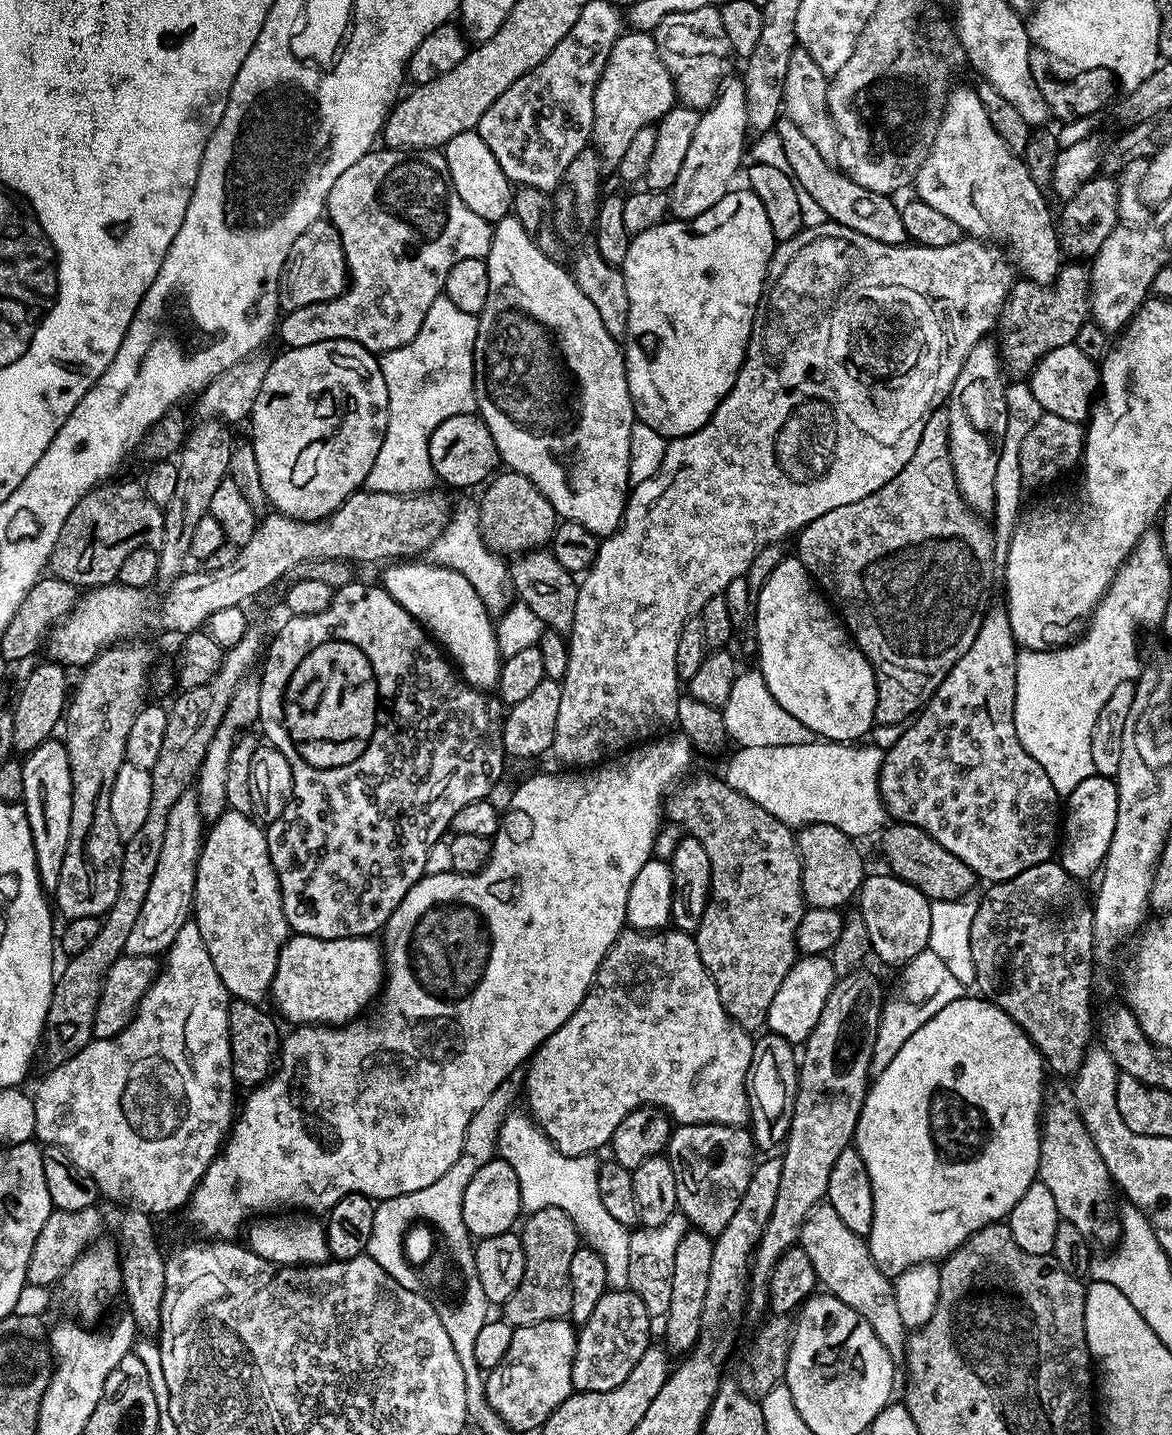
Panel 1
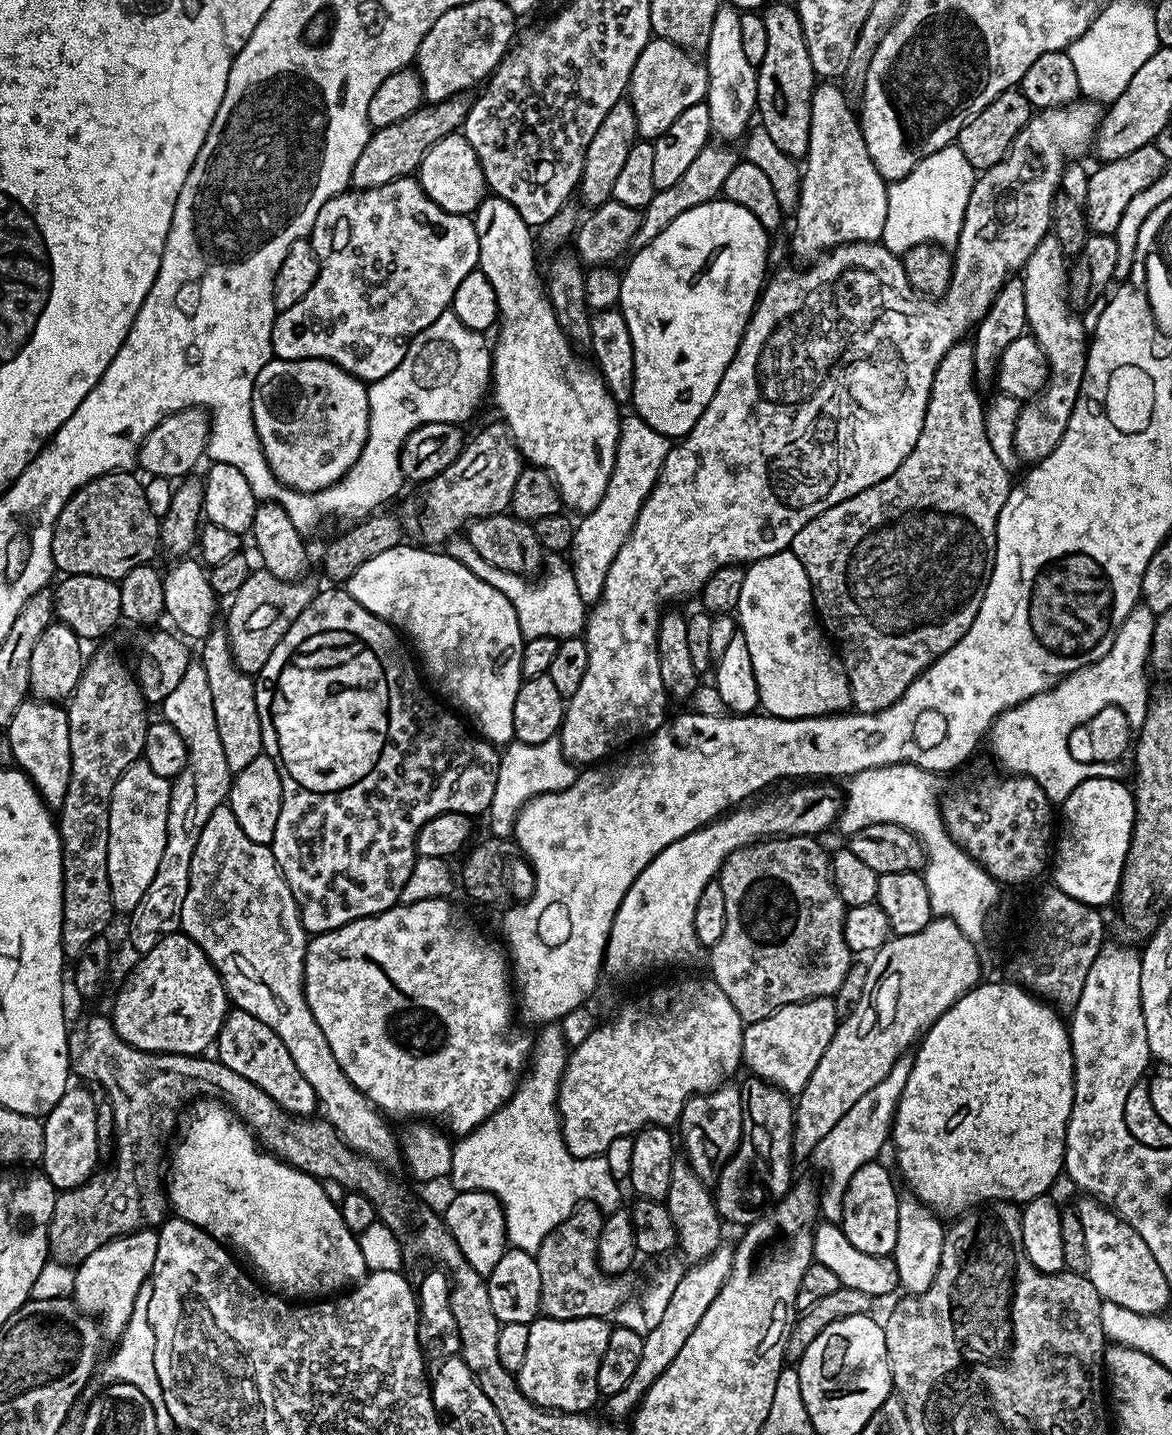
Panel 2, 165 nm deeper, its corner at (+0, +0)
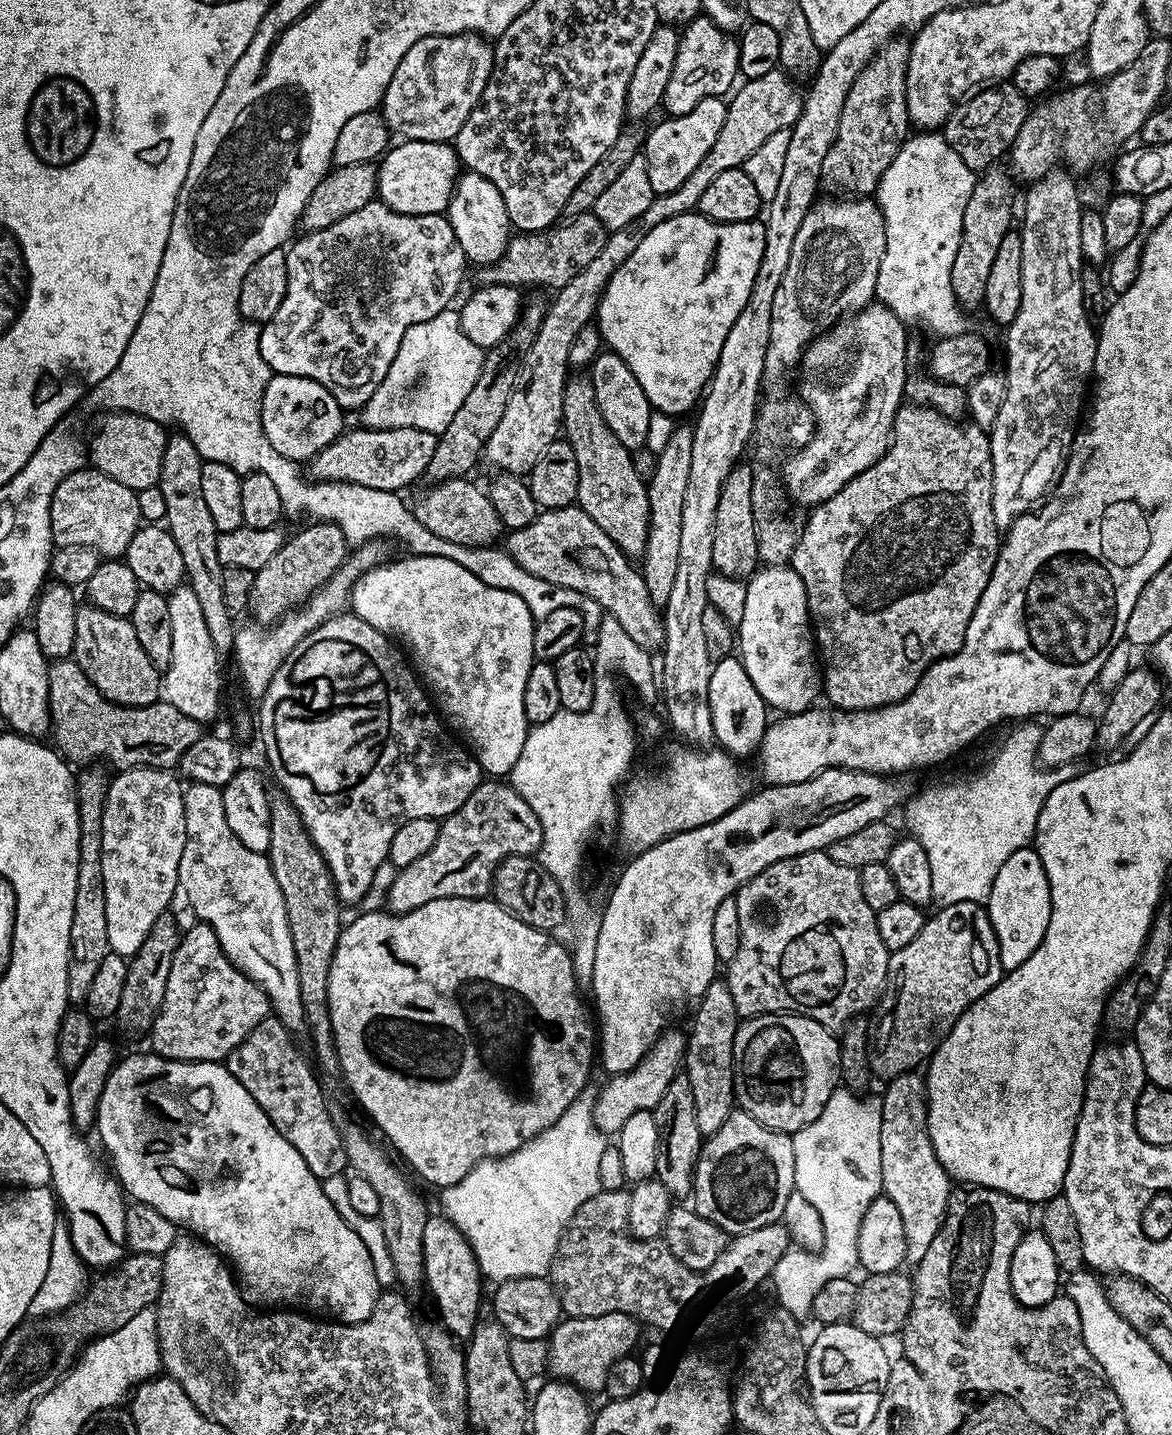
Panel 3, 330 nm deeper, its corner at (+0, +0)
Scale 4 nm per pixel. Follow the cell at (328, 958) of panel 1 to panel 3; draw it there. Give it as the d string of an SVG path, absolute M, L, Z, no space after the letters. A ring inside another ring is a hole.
M438 898L434 902L426 902L426 906L418 906L409 912L393 914L387 910L378 912L363 912L358 915L357 920L352 920L343 925L340 929L340 937L336 943L334 950L334 958L330 962L330 986L328 987L328 1009L330 1010L330 1026L334 1030L334 1038L336 1039L336 1049L338 1050L338 1058L340 1059L340 1072L344 1080L348 1083L350 1091L356 1095L356 1100L362 1107L368 1111L368 1116L384 1131L383 1139L389 1145L400 1151L399 1159L413 1173L417 1172L422 1179L428 1184L436 1184L437 1189L446 1186L454 1186L454 1182L462 1182L462 1178L466 1178L466 1174L470 1174L470 1170L474 1170L474 1166L483 1160L495 1160L499 1157L510 1154L514 1150L521 1148L530 1138L534 1138L542 1130L549 1128L554 1122L558 1122L558 1118L562 1116L564 1111L568 1109L581 1095L580 1092L584 1088L584 1083L588 1080L588 1071L592 1068L592 1060L594 1064L594 1041L597 1039L598 1032L594 1027L594 1016L591 1011L584 1009L584 1004L580 1001L581 989L578 987L574 978L574 970L572 969L572 953L567 947L564 948L549 933L539 932L534 926L526 926L526 922L522 922L518 918L514 918L514 914L510 914L497 904L491 898Z

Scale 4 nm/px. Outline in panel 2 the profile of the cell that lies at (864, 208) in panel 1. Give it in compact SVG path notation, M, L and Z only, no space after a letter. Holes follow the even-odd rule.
M772 2L763 9L762 15L766 22L766 54L756 74L758 124L770 134L782 154L804 158L810 146L810 106L818 77L810 62L810 50L806 50L800 14L793 5L791 8L788 4Z

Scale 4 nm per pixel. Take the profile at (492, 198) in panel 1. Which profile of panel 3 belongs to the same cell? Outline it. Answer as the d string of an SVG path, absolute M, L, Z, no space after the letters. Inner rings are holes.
M405 139L402 144L389 147L378 164L376 191L380 203L390 206L398 214L444 214L448 200L462 172L456 149L442 141Z

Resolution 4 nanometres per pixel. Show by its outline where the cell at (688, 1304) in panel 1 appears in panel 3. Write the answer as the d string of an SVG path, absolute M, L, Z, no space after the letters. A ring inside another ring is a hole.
M683 1074L674 1077L670 1086L666 1086L666 1094L658 1098L654 1114L654 1123L658 1125L658 1162L655 1179L666 1186L673 1198L691 1197L692 1174L696 1171L696 1163L700 1157L702 1137L698 1130L698 1121L694 1115L694 1094L690 1091L690 1078Z

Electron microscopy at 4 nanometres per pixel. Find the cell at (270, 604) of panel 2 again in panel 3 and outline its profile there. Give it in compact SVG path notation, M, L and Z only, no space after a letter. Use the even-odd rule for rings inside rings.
M308 522L301 532L289 535L284 545L255 573L248 607L255 623L272 626L284 619L294 608L299 608L328 581L348 558L350 545L346 534L336 524Z

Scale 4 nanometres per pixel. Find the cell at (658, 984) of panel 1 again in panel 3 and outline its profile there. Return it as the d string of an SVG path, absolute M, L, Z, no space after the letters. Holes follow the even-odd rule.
M672 1031L661 1032L641 1064L634 1066L629 1072L613 1075L609 1079L612 1081L597 1096L594 1096L592 1117L599 1132L615 1134L619 1132L622 1122L626 1122L626 1118L630 1118L630 1114L652 1111L658 1098L662 1098L662 1094L666 1094L666 1086L670 1086L674 1077L681 1075L686 1036L683 1031Z

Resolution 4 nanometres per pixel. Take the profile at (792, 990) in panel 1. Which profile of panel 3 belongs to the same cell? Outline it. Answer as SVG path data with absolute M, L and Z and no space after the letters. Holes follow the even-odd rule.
M769 1014L749 1016L737 1027L734 1038L734 1090L739 1111L750 1114L779 1132L789 1134L802 1130L826 1110L830 1094L841 1083L840 1042L833 1029L824 1028L805 1016L795 1014Z

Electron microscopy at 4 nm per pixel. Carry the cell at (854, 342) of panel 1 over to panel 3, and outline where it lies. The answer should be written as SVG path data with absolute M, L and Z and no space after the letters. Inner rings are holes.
M873 302L867 304L861 312L857 312L835 325L831 330L815 337L812 343L804 349L804 355L798 365L798 373L800 372L800 396L809 412L812 414L814 421L814 431L808 439L808 443L797 447L796 452L784 464L784 474L782 472L782 488L789 497L791 495L800 504L808 504L807 506L815 506L824 504L834 494L838 494L838 490L842 490L842 486L846 486L846 482L850 482L850 478L854 478L858 474L862 474L862 470L870 470L870 466L874 466L874 462L878 462L878 458L882 458L882 454L888 448L890 437L892 434L892 423L896 418L896 411L902 407L904 397L904 383L910 376L908 370L908 336L904 333L906 324L903 320L895 315L881 302Z

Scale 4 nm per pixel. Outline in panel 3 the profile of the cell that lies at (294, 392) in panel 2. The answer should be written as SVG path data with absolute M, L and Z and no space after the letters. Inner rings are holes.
M272 375L262 394L260 417L264 436L273 452L297 462L307 462L330 446L345 431L345 409L338 406L334 394L310 378Z

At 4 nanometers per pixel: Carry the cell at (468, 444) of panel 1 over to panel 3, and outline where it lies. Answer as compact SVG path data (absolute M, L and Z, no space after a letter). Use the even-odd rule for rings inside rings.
M356 426L356 429L345 430L330 446L326 446L319 454L307 461L306 472L313 481L337 480L338 482L350 482L361 484L374 490L386 490L387 492L399 493L400 488L415 482L419 476L423 477L430 466L430 458L434 458L434 446L436 445L437 433L418 430L417 428L373 428L371 430Z

